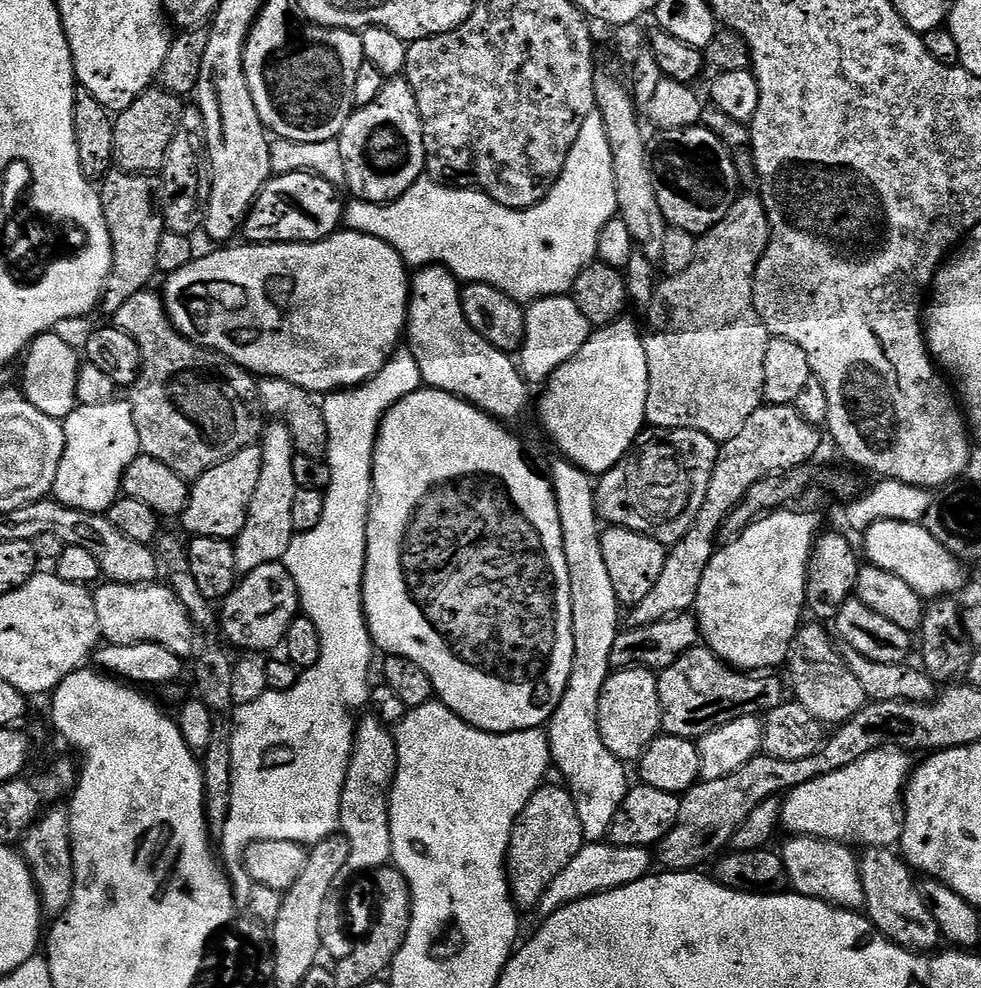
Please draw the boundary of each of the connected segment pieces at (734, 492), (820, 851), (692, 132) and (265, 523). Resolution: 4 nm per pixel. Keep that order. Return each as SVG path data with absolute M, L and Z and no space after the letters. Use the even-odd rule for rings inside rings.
M765 403L750 414L750 422L742 426L742 434L734 434L734 438L719 445L720 453L710 478L710 490L706 490L706 502L702 502L702 510L698 510L698 518L692 523L691 530L668 548L668 561L662 566L658 582L654 582L654 590L650 590L642 602L631 605L629 612L632 613L626 616L631 627L650 626L695 609L702 574L706 574L706 566L710 566L710 558L718 550L718 533L730 510L742 502L746 490L750 490L754 482L803 469L807 465L804 463L814 459L820 448L820 432L817 425L806 422L806 418L798 414L795 406Z
M789 835L787 839L779 853L786 866L791 891L795 895L809 896L832 904L835 908L860 910L865 907L860 861L849 845L840 844L836 840L819 840L813 836Z
M706 127L660 130L655 135L651 137L648 154L654 178L654 194L658 194L658 206L662 206L662 214L671 227L697 234L710 231L714 225L722 222L722 218L726 218L730 206L734 206L736 197L741 195L742 185L736 163L730 158L724 143Z
M272 422L265 427L259 447L262 450L262 478L258 478L258 490L254 490L246 526L242 526L239 536L234 541L238 570L241 574L258 570L258 566L281 563L294 535L292 523L297 487L294 482L292 459L298 454L296 444L283 422Z

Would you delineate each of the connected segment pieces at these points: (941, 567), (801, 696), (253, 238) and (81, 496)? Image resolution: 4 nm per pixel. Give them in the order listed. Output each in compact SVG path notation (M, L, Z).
M883 520L870 526L863 533L862 540L863 555L868 555L871 564L882 570L890 570L890 574L898 574L898 578L902 578L902 582L906 582L906 586L910 586L922 598L948 598L964 584L965 565L950 555L946 546L942 546L942 542L938 542L938 538L934 538L923 523Z
M805 623L792 639L792 650L786 661L786 669L792 675L790 688L796 691L795 703L803 706L815 720L825 726L839 726L865 711L868 695L862 690L858 678L849 670L837 641L830 635L823 623Z
M298 171L292 173L282 173L280 175L273 175L269 180L268 185L258 194L258 198L252 204L252 208L248 212L248 217L245 218L242 225L242 236L249 244L317 244L319 240L326 240L330 236L335 236L338 229L344 223L344 209L346 207L345 197L340 197L342 194L341 189L332 185L320 176L316 176L314 173Z
M113 398L98 406L79 405L63 420L64 457L51 490L59 504L104 514L120 499L126 470L142 454L132 405L127 399L120 399Z

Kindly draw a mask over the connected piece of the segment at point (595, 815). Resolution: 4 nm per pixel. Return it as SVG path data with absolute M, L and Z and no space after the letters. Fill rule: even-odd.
M559 459L552 464L550 479L556 492L566 566L570 570L574 662L562 702L558 702L546 731L548 745L552 747L552 764L555 771L557 768L564 775L563 783L574 798L585 841L601 843L611 833L613 819L630 787L625 761L606 750L606 742L602 742L602 734L598 730L598 702L602 698L602 686L606 686L614 671L610 666L610 650L614 650L614 638L622 630L622 605L614 594L614 586L602 558L602 521L596 511L593 477L571 460Z

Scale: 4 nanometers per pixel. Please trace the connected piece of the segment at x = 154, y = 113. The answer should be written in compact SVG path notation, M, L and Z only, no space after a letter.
M153 86L139 96L129 108L125 108L114 120L114 161L121 172L156 174L164 167L164 160L172 145L174 134L180 125L180 115L185 105L181 97Z

